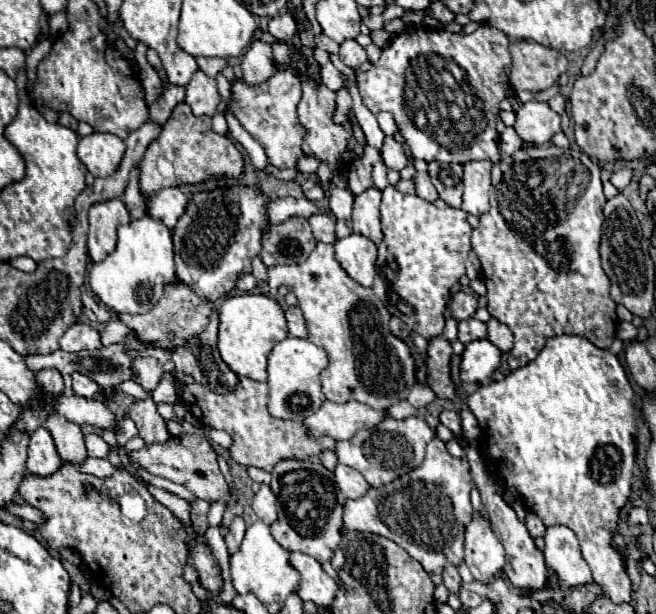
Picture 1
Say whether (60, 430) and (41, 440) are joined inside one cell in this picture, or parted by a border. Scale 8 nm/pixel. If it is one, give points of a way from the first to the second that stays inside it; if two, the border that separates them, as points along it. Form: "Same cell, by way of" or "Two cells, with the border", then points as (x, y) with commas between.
Two cells, with the border (45, 425), (50, 431), (58, 454), (64, 462)

